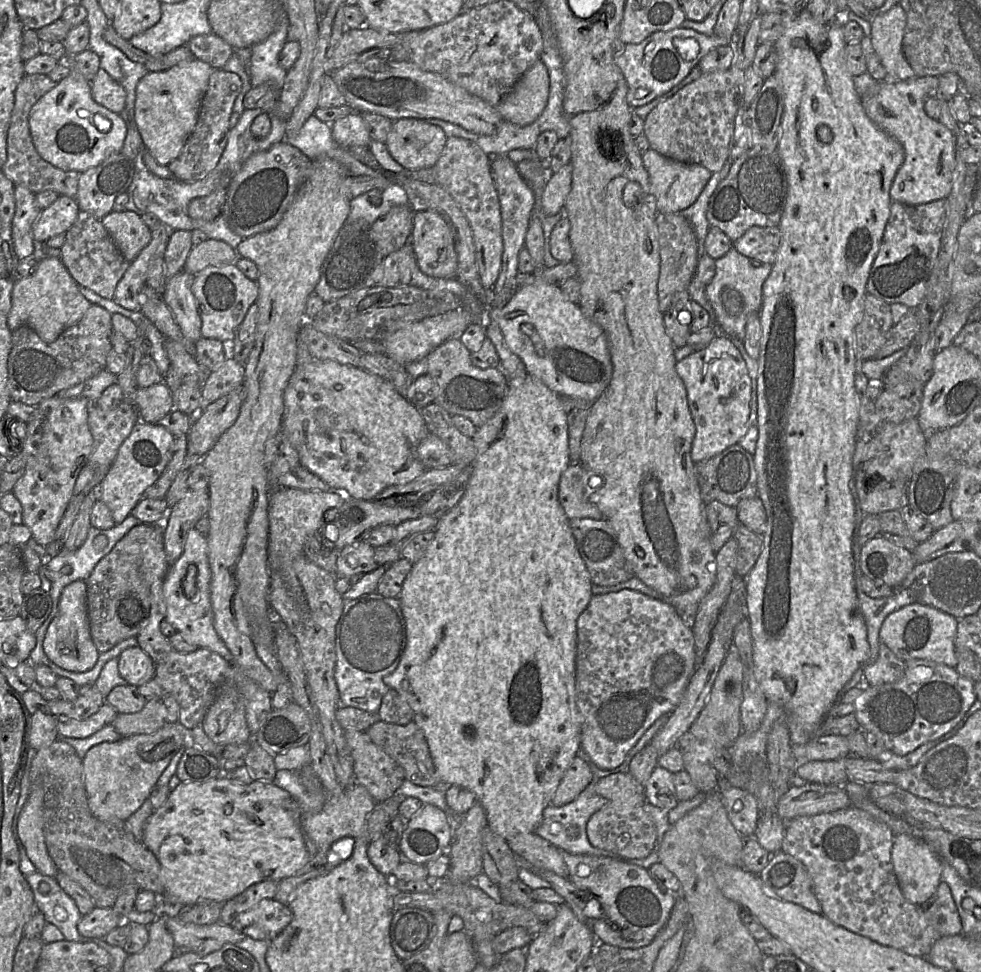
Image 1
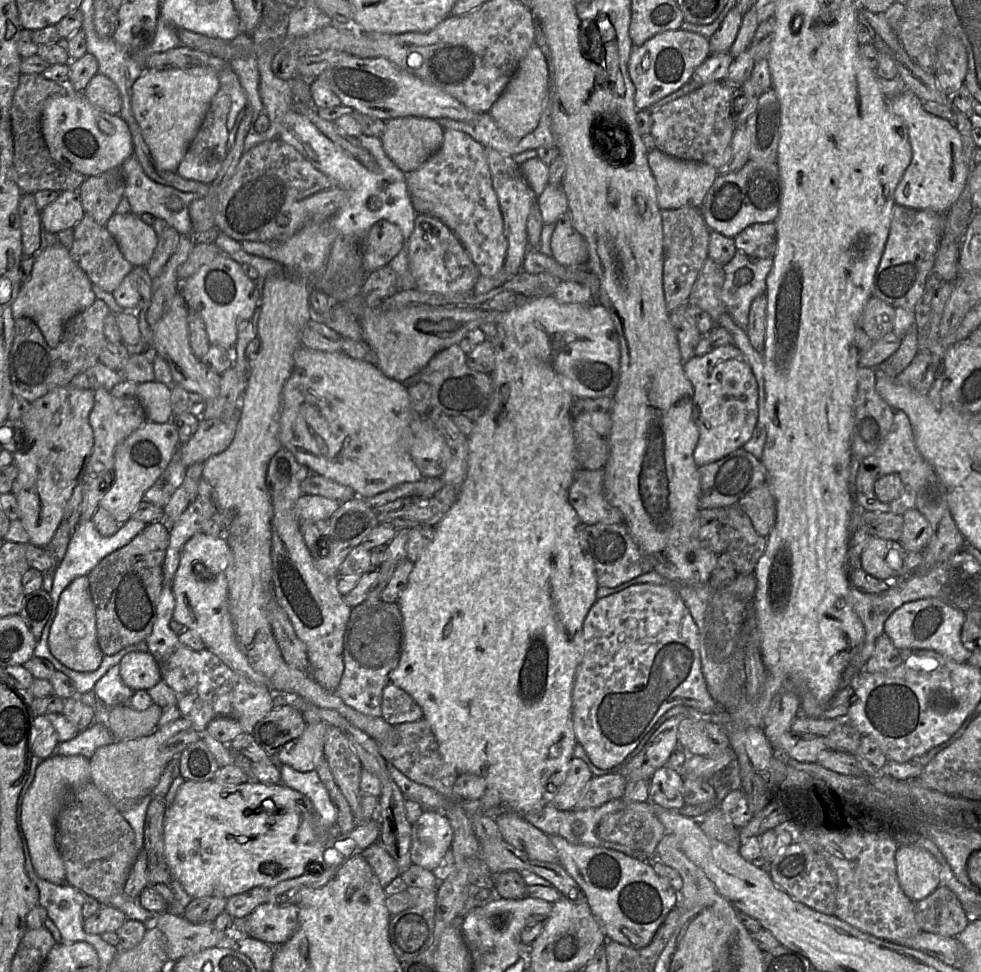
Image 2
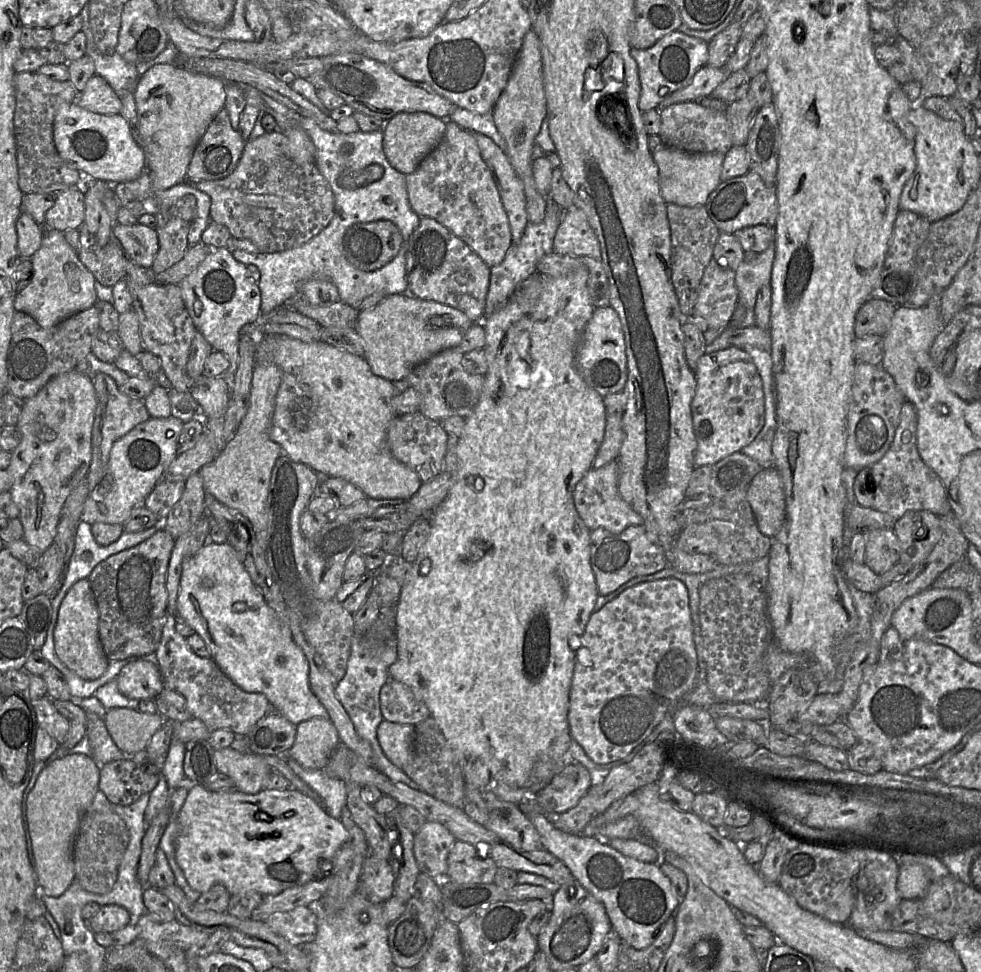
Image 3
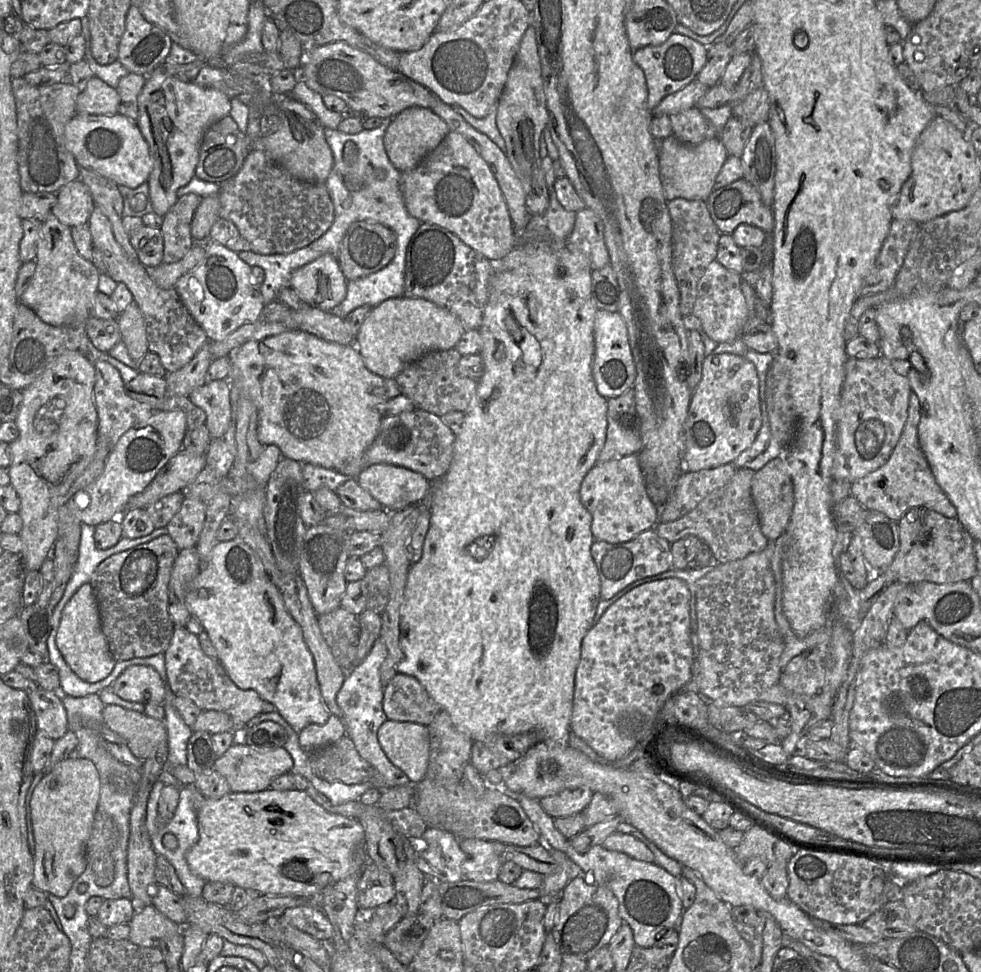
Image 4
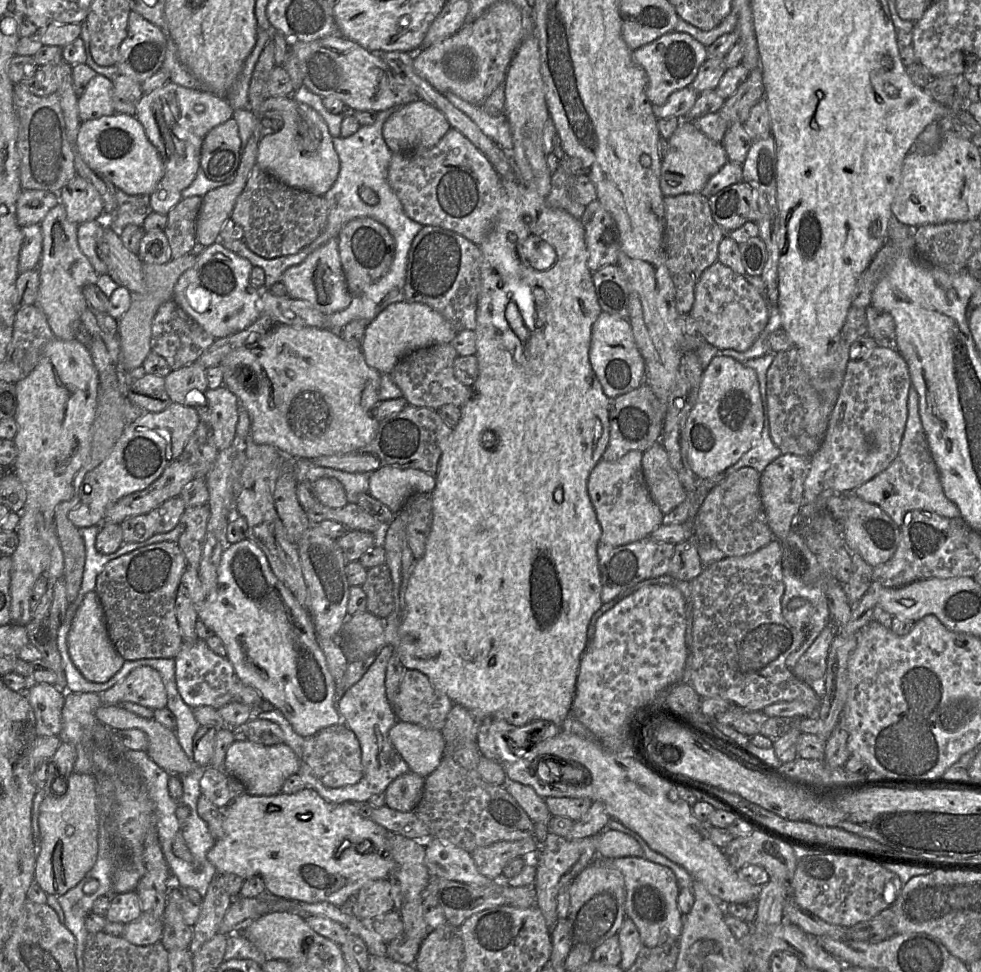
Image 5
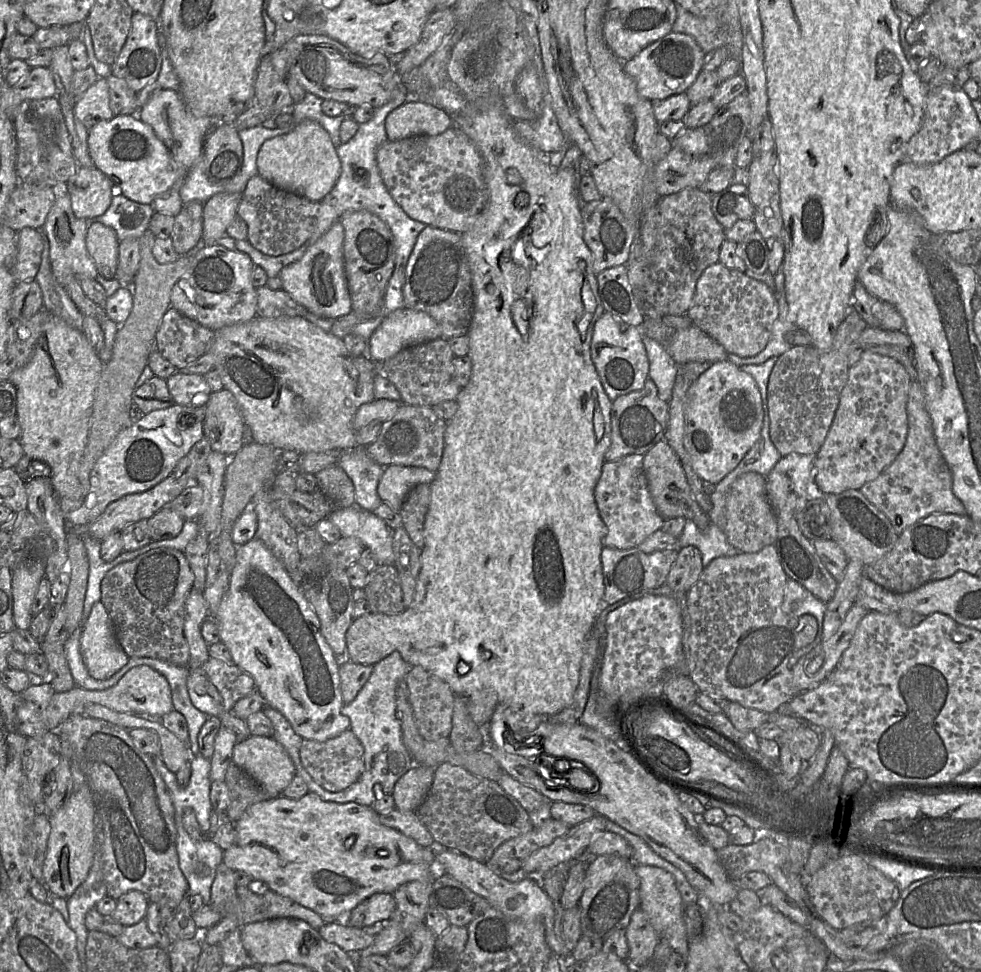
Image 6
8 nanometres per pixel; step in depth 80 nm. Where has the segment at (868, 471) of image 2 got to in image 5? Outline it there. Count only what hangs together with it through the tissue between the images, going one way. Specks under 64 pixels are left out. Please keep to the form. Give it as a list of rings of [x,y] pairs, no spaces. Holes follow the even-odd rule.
[[[912,385],[909,388],[908,393],[908,416],[906,427],[896,458],[885,470],[860,485],[853,493],[862,500],[879,506],[899,527],[904,523],[906,514],[913,510],[933,511],[940,516],[948,518],[961,516],[959,508],[950,501],[944,493],[940,482],[939,471],[930,452],[926,434],[922,426],[919,414],[919,396]]]

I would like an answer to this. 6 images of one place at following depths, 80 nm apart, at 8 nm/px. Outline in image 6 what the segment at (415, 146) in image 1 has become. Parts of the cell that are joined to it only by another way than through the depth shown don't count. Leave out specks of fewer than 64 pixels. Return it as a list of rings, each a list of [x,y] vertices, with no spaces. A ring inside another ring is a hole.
[[[413,97],[388,114],[385,131],[389,141],[398,141],[418,135],[439,135],[452,125],[452,117],[445,110]]]

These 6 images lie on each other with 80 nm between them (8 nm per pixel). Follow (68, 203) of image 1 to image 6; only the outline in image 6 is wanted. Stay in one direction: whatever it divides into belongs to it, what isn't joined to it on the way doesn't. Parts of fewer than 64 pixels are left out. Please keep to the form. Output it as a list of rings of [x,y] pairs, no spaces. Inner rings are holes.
[[[80,166],[61,188],[69,194],[74,215],[81,219],[103,215],[117,191],[113,181],[102,171]]]

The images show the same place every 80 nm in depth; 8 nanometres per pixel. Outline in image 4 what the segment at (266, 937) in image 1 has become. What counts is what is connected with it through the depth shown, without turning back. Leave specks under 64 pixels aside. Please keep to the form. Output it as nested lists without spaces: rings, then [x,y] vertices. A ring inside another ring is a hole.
[[[318,906],[290,907],[279,919],[280,923],[294,926],[322,941],[333,941],[336,935],[334,926]]]

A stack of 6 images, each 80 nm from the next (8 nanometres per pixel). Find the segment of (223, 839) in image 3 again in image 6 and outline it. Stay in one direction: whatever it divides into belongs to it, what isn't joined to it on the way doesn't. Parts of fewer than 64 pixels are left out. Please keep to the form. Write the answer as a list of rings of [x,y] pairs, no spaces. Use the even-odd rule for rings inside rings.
[[[308,791],[300,798],[279,795],[251,805],[234,823],[236,842],[223,851],[222,862],[265,882],[275,893],[314,910],[325,922],[347,925],[350,911],[377,892],[391,893],[406,882],[434,875],[435,853],[397,829],[382,824],[372,806],[323,800]]]

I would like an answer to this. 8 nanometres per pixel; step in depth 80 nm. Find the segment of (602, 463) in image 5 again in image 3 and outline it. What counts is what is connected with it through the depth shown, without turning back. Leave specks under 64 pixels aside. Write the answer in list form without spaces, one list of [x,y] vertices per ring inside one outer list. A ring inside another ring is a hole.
[[[616,460],[600,468],[591,468],[576,484],[573,502],[579,516],[590,531],[603,528],[613,534],[619,534],[628,526],[643,524],[642,517],[623,500],[619,493]]]

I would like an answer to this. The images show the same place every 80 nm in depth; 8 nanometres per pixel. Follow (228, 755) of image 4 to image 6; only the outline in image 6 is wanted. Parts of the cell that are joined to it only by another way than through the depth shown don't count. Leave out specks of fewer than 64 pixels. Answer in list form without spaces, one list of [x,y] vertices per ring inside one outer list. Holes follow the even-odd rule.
[[[250,735],[236,742],[232,762],[255,779],[271,798],[283,794],[296,772],[286,749],[272,737]]]

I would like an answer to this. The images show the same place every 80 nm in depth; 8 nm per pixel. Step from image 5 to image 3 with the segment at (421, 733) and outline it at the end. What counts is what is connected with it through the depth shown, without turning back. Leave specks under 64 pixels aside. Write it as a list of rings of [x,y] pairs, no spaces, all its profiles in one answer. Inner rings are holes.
[[[384,720],[377,728],[378,742],[387,758],[398,768],[410,764],[414,754],[415,726]]]

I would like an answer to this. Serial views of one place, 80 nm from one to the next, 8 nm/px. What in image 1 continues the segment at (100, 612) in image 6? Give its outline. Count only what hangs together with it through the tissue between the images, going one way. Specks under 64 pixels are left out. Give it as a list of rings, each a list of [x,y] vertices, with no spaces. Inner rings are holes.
[[[73,581],[63,589],[58,613],[45,633],[43,651],[52,663],[71,672],[85,672],[96,664],[100,653],[90,633],[86,581]]]

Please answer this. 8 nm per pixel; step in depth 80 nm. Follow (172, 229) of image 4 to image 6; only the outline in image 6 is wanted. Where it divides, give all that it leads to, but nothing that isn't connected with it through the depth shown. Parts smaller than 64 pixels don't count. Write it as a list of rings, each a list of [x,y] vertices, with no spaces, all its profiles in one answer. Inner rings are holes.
[[[199,201],[183,204],[180,213],[174,217],[170,237],[179,256],[186,255],[202,239],[203,205]]]

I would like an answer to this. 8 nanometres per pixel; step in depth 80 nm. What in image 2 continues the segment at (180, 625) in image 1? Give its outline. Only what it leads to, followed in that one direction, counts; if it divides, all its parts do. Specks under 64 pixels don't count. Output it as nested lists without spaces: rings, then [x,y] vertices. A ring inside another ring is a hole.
[[[200,531],[184,545],[179,567],[171,583],[175,597],[172,619],[199,634],[206,648],[223,663],[248,680],[268,686],[265,676],[256,672],[240,650],[228,605],[228,582],[225,571],[230,563],[231,550],[224,536],[215,537]]]

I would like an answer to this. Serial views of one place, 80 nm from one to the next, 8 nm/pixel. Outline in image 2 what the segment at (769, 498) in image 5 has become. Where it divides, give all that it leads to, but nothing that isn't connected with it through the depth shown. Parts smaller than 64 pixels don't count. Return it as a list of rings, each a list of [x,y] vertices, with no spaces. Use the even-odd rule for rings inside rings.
[[[768,485],[752,489],[737,504],[750,518],[756,533],[767,538],[776,521],[775,499]]]

